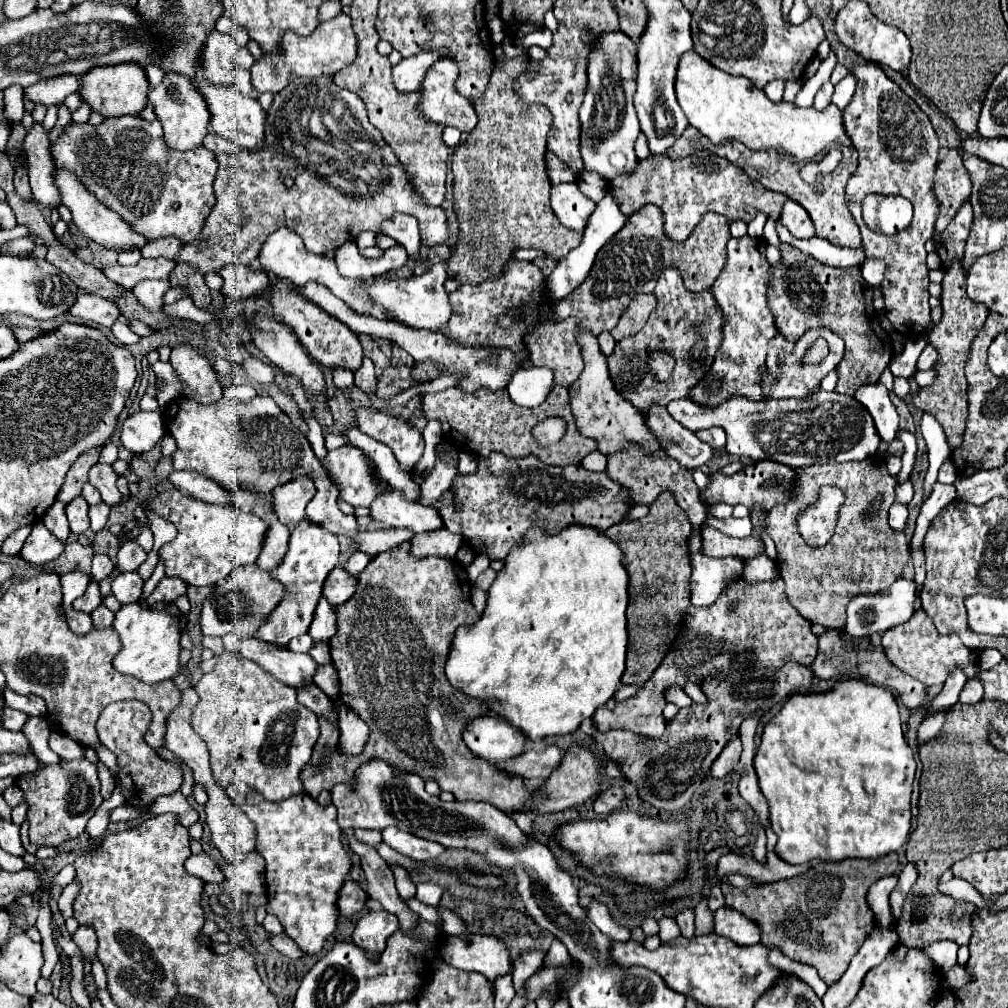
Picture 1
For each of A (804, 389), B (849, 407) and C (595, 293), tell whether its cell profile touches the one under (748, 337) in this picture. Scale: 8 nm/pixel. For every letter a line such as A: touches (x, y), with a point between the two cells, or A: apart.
A: touches (758, 381)
B: touches (724, 400)
C: touches (723, 265)

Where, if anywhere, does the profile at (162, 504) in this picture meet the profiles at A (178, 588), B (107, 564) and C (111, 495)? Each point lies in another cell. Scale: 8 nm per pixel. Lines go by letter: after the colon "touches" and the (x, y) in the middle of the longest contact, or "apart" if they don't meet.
A: touches (177, 578)
B: apart
C: apart

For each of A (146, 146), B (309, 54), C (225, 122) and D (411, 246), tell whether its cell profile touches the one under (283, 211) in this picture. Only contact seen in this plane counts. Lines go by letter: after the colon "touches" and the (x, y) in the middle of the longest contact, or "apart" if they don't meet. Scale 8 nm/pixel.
A: touches (213, 191)
B: touches (302, 77)
C: touches (241, 145)
D: touches (405, 214)

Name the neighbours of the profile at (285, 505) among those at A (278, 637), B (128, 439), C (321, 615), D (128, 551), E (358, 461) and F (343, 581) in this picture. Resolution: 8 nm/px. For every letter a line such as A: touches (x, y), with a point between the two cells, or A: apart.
A: touches (297, 523)
B: apart
C: apart
D: apart
E: apart
F: apart

